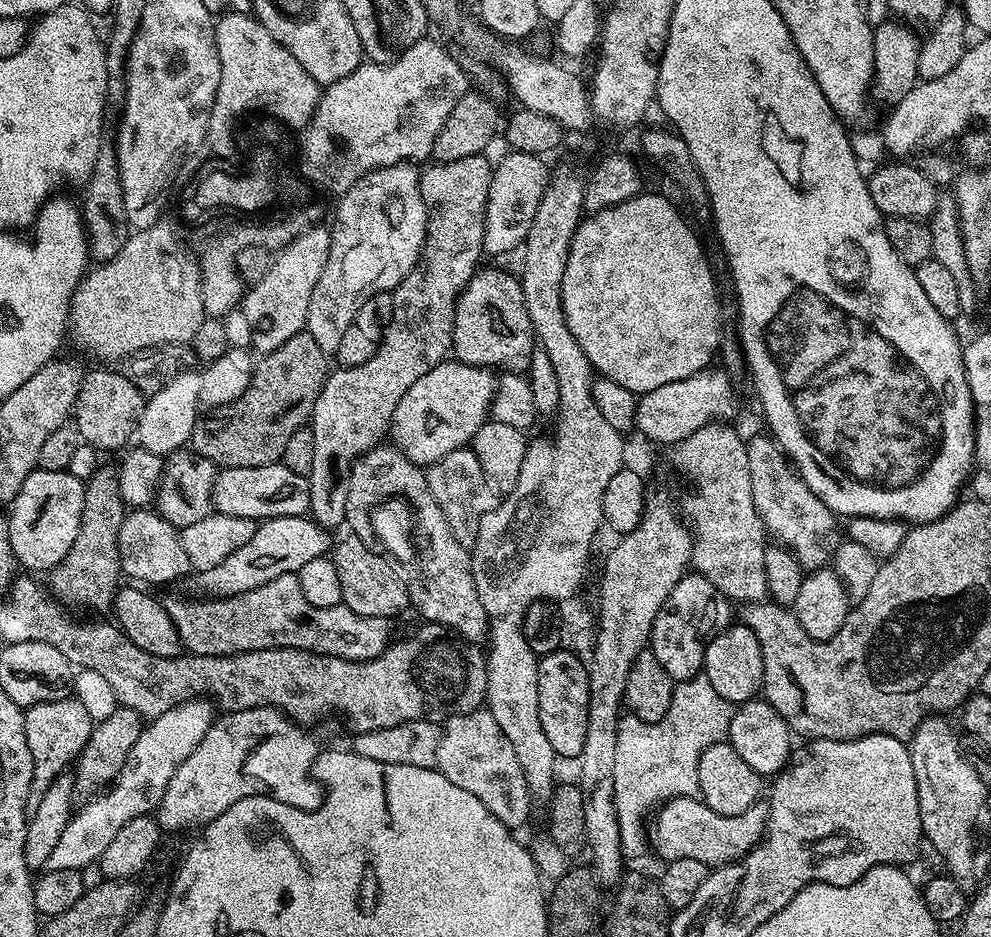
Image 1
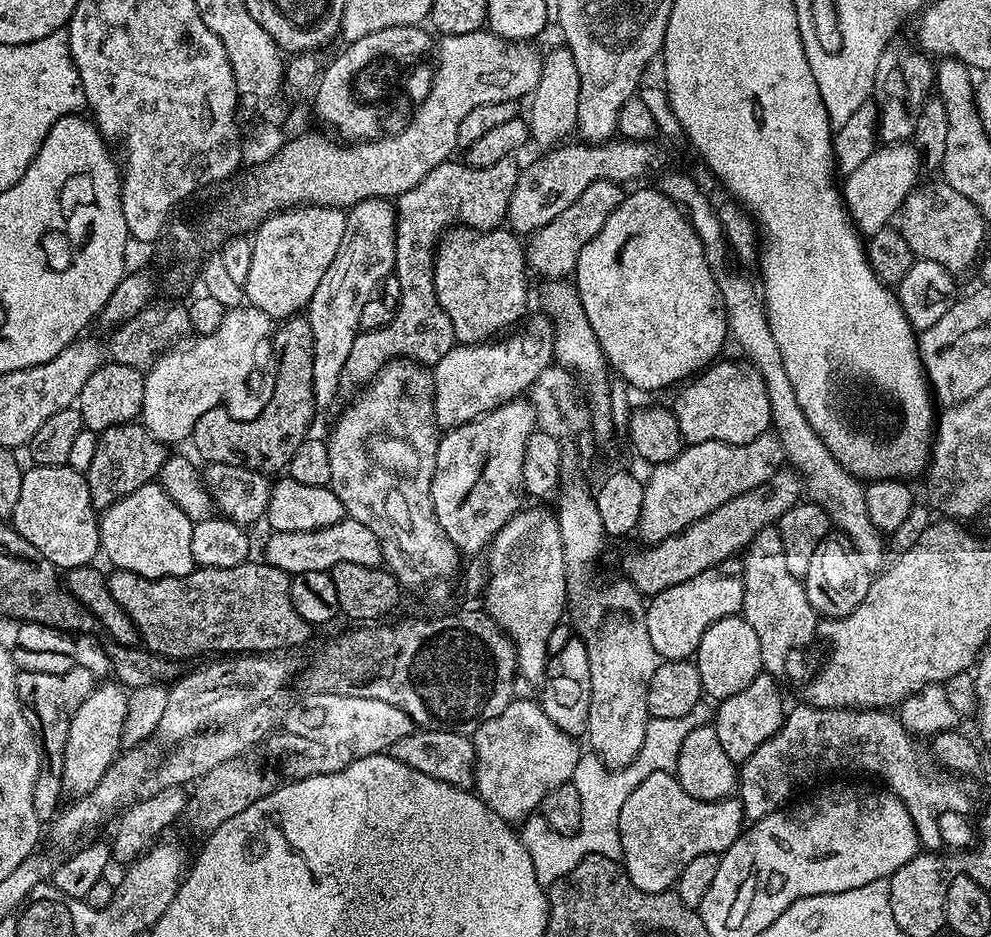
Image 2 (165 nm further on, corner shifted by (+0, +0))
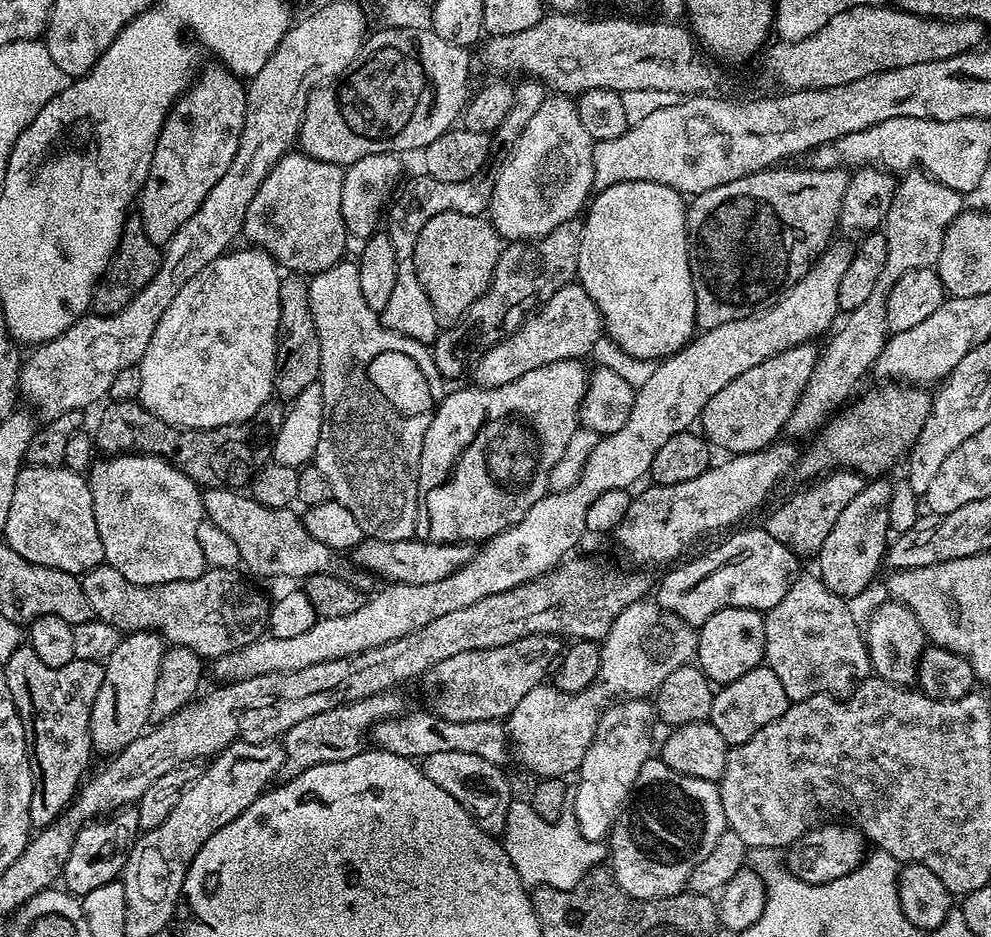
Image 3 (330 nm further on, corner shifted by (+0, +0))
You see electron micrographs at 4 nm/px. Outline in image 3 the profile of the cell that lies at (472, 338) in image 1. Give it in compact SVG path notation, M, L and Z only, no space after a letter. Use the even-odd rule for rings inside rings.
M443 212L434 214L426 226L422 226L422 234L418 234L418 242L414 246L414 266L418 274L418 282L422 282L422 290L426 290L426 298L430 298L430 306L434 306L434 314L441 325L451 326L462 320L471 304L477 303L485 290L490 286L492 276L501 267L500 253L502 237L496 232L491 219L481 214L458 214Z

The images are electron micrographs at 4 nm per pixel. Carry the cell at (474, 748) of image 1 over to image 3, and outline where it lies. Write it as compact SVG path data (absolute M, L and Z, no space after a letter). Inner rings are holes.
M645 598L626 606L626 610L622 610L622 614L614 618L600 644L600 669L595 682L581 692L563 692L555 683L545 682L534 686L534 690L530 690L530 694L526 694L526 698L522 698L518 706L514 706L514 710L506 718L506 727L515 759L517 756L521 766L529 768L536 778L564 778L569 775L567 772L575 773L582 758L586 758L586 750L592 744L600 715L605 708L617 703L625 694L631 694L636 698L648 698L655 694L662 686L662 682L666 682L666 678L674 674L674 670L678 670L683 664L693 663L697 635L697 629L693 625L682 622L678 614L662 610L662 606L658 606L655 599Z

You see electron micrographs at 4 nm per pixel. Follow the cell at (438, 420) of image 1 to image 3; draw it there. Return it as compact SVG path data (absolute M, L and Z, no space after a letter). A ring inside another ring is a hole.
M579 282L567 284L549 296L535 314L529 315L517 332L511 332L505 340L486 350L475 366L475 383L482 388L497 388L522 378L522 374L530 374L530 370L538 370L538 366L550 366L550 362L563 360L580 360L591 353L594 342L603 332L604 319L600 317L598 306L594 306L594 298L586 294Z

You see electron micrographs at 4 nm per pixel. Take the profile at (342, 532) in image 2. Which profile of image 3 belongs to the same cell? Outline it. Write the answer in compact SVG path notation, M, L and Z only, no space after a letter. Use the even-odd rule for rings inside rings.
M365 538L351 549L350 557L360 567L359 571L371 574L373 577L381 576L384 582L409 584L410 586L426 586L426 582L442 582L442 578L450 578L454 570L466 566L474 554L471 543L439 544L429 540L399 540L398 542L386 542L385 540L373 540Z

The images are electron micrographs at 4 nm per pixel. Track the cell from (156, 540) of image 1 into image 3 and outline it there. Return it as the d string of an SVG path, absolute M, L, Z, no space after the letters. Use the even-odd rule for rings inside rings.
M125 454L97 459L88 469L86 479L92 495L94 522L98 522L98 538L102 538L104 563L118 570L126 582L142 586L186 582L206 571L202 546L198 546L198 526L206 518L204 497L197 484L180 468L161 456Z

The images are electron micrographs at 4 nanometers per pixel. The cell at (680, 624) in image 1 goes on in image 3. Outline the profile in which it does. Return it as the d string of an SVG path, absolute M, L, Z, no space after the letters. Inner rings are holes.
M763 526L743 528L736 530L741 532L728 534L733 536L725 535L725 540L717 548L712 548L685 564L680 562L669 567L665 571L669 572L661 578L660 585L657 588L655 585L656 604L670 614L678 614L682 622L693 626L704 624L706 618L718 614L718 610L749 608L767 614L771 608L778 606L797 575L798 557L789 548L782 546L782 542L770 538Z

